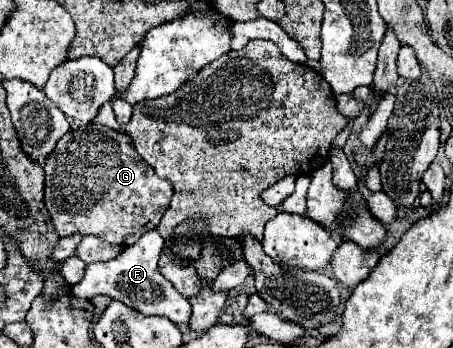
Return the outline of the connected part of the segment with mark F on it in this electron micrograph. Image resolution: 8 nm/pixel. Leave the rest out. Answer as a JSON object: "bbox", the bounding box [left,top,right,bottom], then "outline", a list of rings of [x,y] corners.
{"bbox":[72,231,190,323],"outline":[[[158,231],[144,233],[134,245],[124,247],[124,251],[112,259],[112,263],[92,263],[86,267],[86,275],[80,283],[72,285],[72,295],[92,301],[96,295],[106,295],[110,299],[122,301],[124,305],[144,313],[144,315],[162,315],[172,323],[188,323],[190,303],[180,295],[174,285],[158,271],[158,257],[164,247],[164,239]]]}

